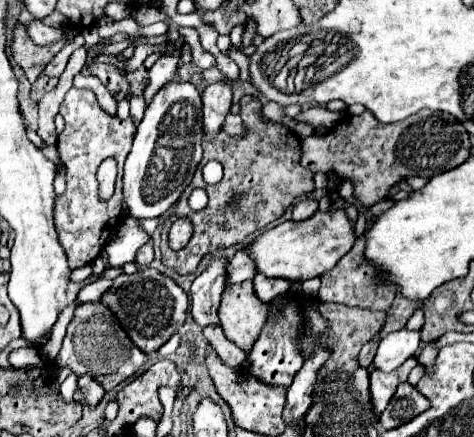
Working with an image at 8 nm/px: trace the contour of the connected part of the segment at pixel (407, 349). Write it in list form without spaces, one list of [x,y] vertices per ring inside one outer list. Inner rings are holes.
[[[396,330],[384,336],[378,344],[378,352],[374,356],[374,368],[380,372],[392,372],[410,356],[416,354],[420,344],[420,332]]]

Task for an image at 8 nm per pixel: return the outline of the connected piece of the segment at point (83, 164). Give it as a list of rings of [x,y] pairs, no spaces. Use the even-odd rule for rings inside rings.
[[[70,88],[64,102],[60,104],[60,114],[64,116],[64,130],[58,136],[58,152],[62,162],[66,164],[66,192],[54,202],[54,224],[56,232],[60,232],[60,246],[68,256],[70,268],[80,268],[90,264],[104,244],[112,238],[116,226],[124,218],[122,204],[122,166],[130,152],[132,138],[136,132],[136,124],[132,116],[126,120],[104,112],[90,90]],[[114,156],[118,162],[118,180],[116,192],[110,200],[100,198],[96,170],[104,158]]]

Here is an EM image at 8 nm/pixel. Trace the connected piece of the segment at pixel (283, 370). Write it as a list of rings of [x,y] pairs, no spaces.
[[[286,294],[276,296],[268,304],[268,320],[260,332],[260,338],[256,340],[254,348],[250,350],[248,358],[248,372],[252,376],[258,376],[266,384],[274,386],[290,386],[290,380],[294,378],[294,372],[302,368],[304,356],[302,356],[302,346],[300,346],[300,336],[302,336],[302,314],[298,312],[298,304],[288,298]]]

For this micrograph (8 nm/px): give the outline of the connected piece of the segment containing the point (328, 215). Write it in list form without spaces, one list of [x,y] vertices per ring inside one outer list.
[[[336,208],[332,212],[316,212],[308,220],[302,222],[282,222],[266,232],[262,232],[250,246],[252,258],[256,260],[258,272],[272,278],[286,280],[308,280],[314,276],[322,276],[332,270],[336,262],[350,252],[354,246],[354,222],[346,216],[344,208]]]

